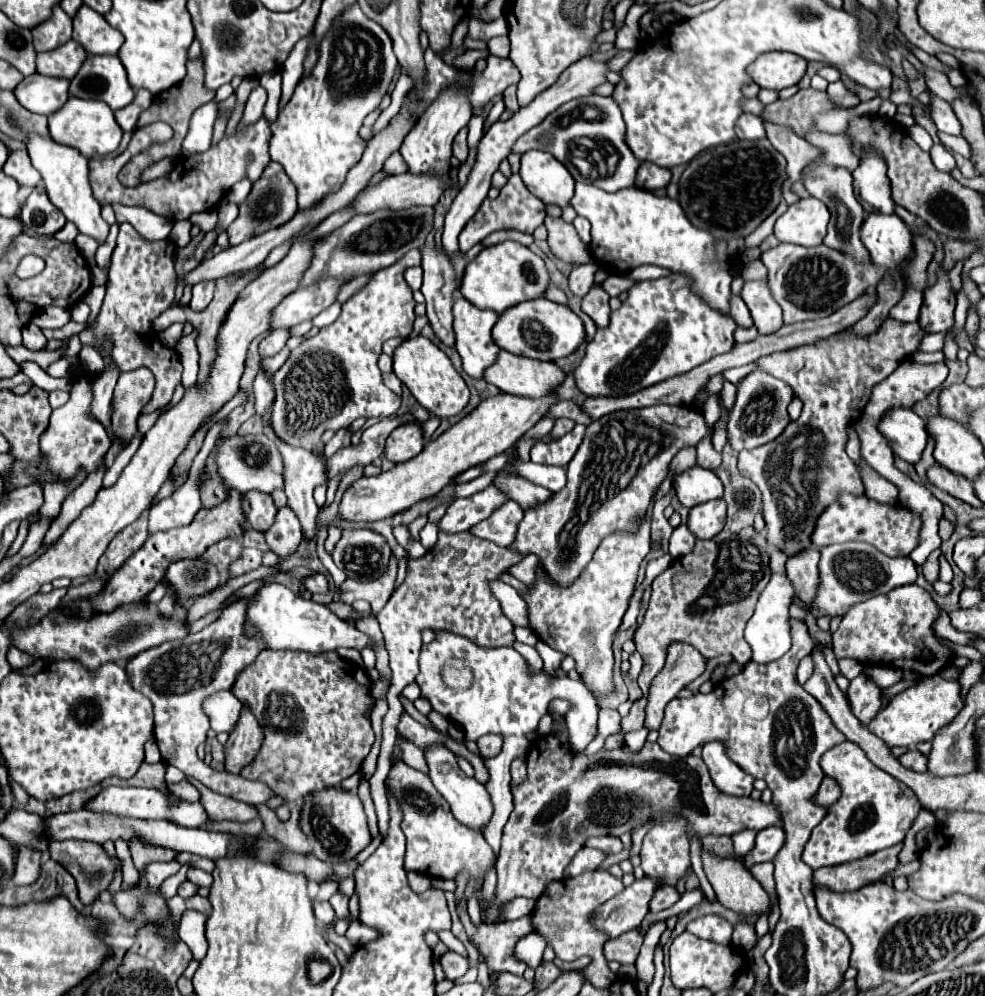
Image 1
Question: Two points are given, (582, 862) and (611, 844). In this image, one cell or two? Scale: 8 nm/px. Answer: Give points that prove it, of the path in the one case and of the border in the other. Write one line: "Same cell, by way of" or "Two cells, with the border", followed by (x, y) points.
Two cells, with the border (583, 846), (597, 848), (598, 850), (601, 850), (602, 852), (605, 852), (609, 855)

